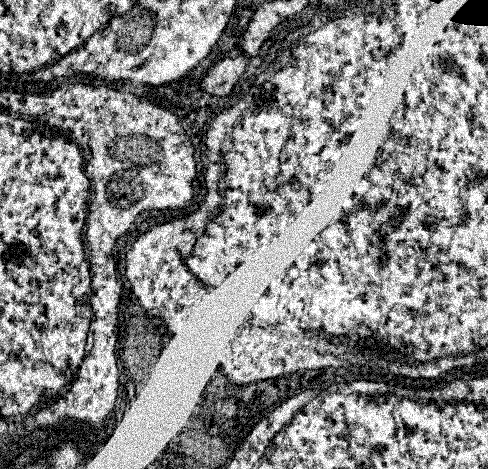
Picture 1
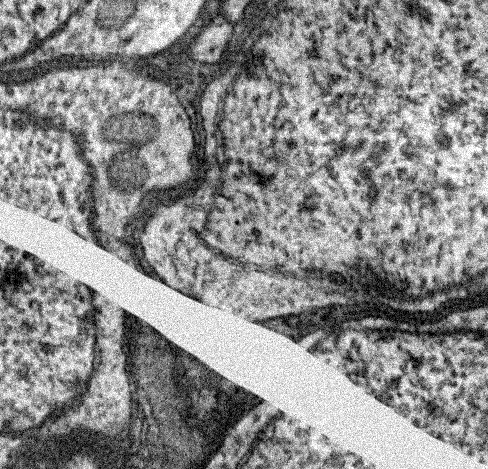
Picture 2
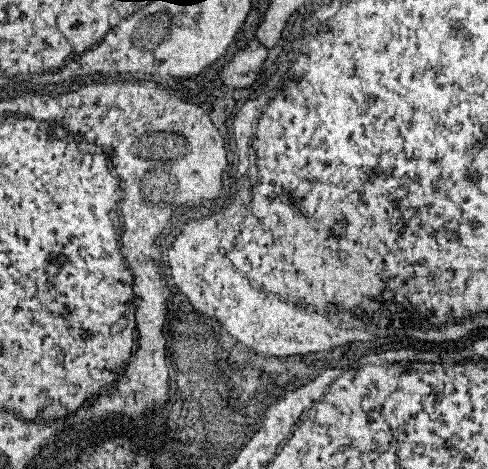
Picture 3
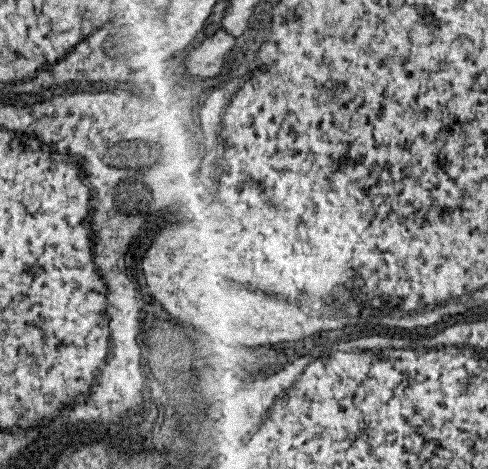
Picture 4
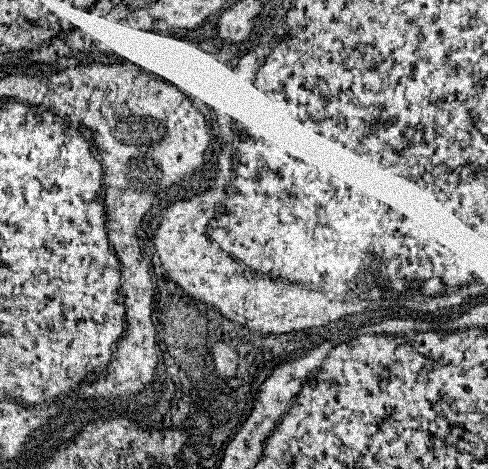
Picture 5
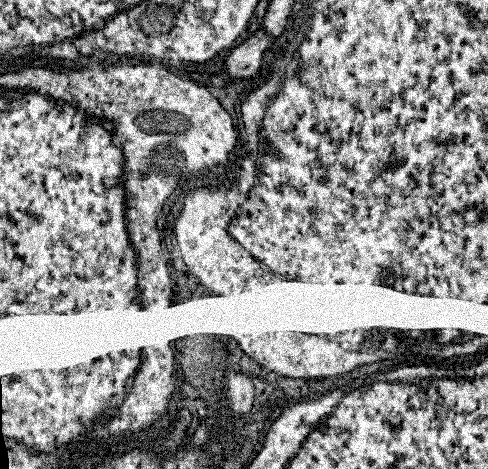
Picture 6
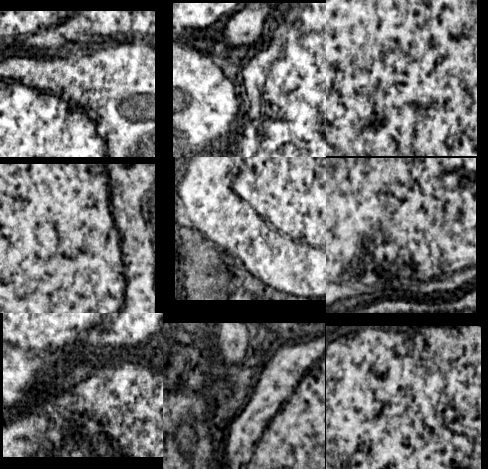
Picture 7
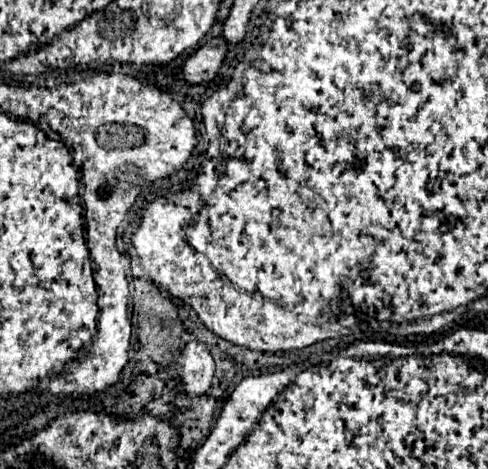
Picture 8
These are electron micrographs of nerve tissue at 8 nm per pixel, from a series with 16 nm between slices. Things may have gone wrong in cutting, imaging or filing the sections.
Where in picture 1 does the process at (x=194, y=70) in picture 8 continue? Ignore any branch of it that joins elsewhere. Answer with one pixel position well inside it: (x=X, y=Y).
(x=218, y=82)

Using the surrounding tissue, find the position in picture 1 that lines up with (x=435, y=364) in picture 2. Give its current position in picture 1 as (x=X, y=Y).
(x=429, y=435)

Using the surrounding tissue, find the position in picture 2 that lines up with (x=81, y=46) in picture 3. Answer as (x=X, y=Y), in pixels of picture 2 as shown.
(x=43, y=32)

